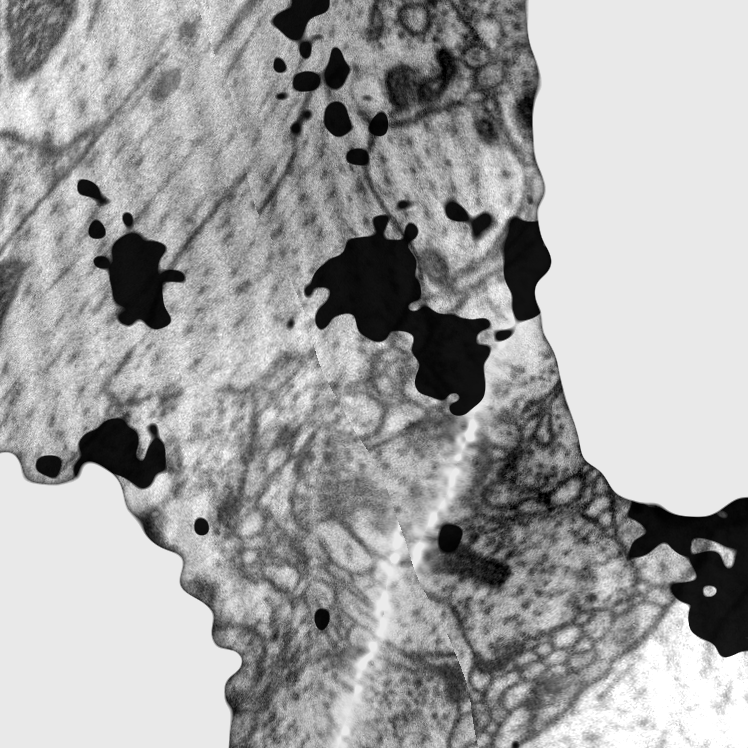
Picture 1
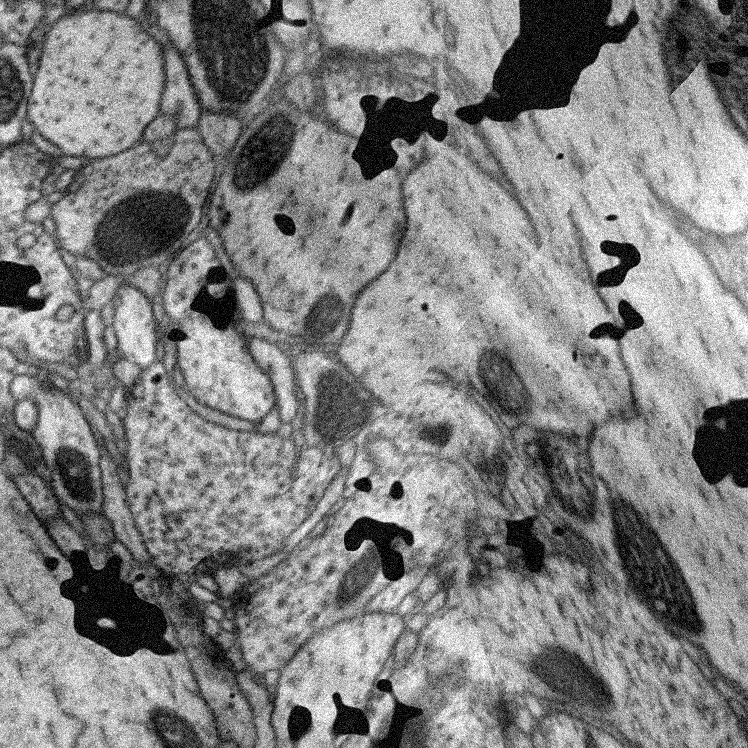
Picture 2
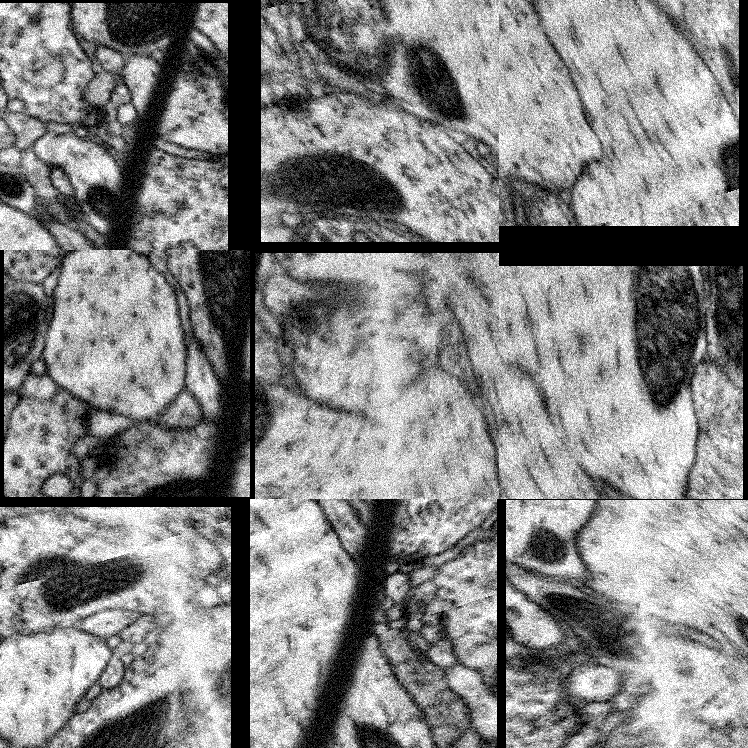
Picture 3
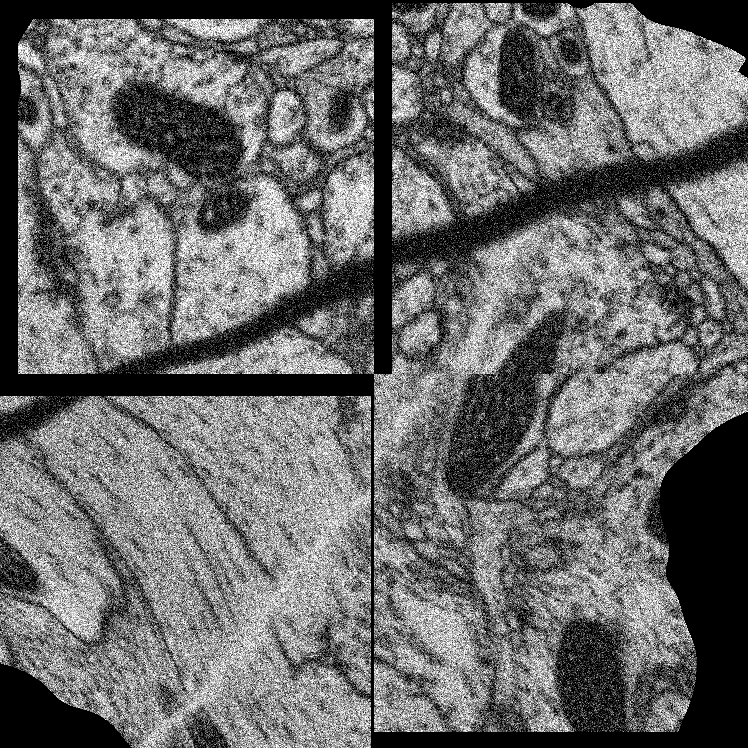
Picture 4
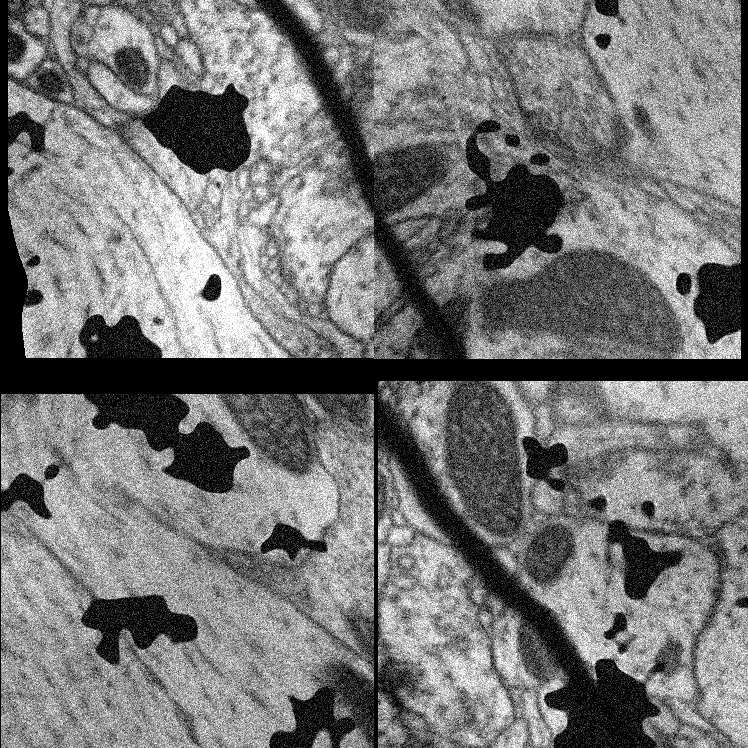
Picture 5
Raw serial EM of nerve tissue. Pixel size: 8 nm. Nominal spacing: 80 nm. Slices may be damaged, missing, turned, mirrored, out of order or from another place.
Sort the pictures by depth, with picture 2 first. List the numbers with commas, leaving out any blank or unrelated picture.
2, 3, 5, 4, 1

